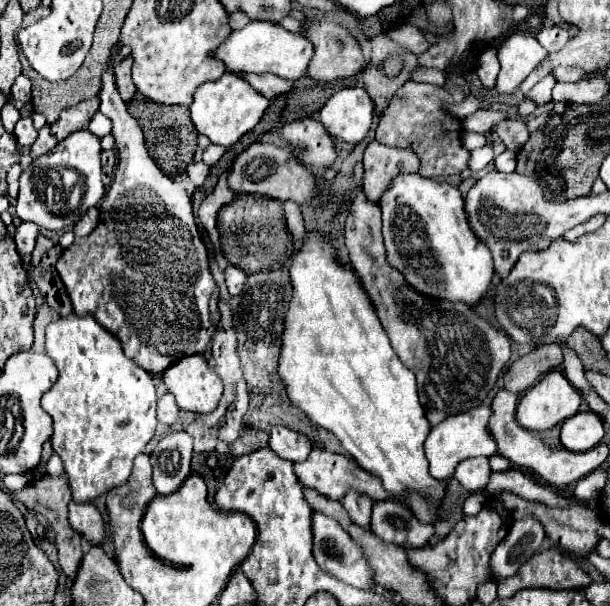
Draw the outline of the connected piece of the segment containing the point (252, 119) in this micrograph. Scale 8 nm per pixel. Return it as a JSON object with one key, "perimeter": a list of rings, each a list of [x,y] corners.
{"perimeter":[[[224,72],[218,80],[204,82],[194,96],[194,102],[190,106],[192,122],[198,134],[204,134],[210,138],[212,144],[220,146],[232,146],[236,144],[246,132],[250,132],[270,106],[270,100],[258,94],[248,82],[244,82],[240,76],[232,72]]]}

